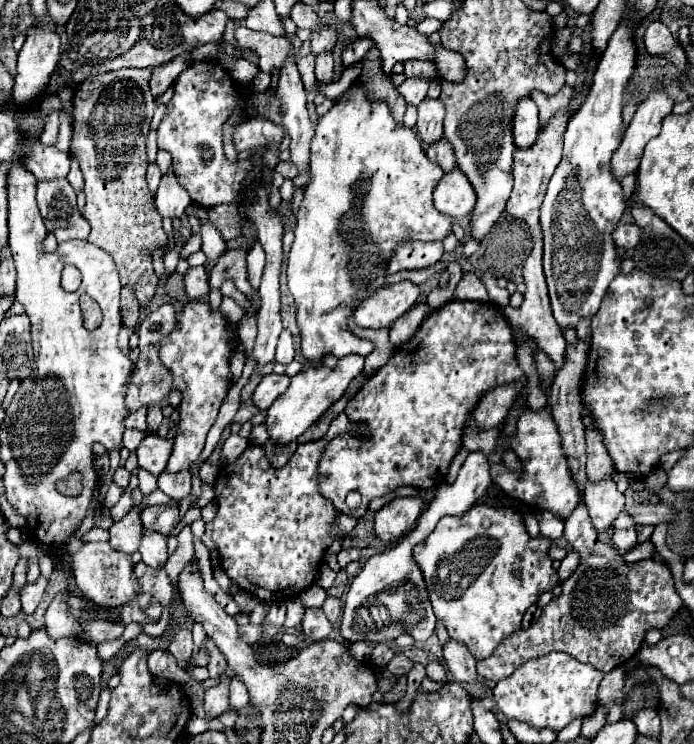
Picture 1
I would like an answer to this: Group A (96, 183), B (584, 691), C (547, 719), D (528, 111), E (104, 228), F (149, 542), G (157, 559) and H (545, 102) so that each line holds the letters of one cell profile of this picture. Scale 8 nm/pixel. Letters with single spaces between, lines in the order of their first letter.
A E
B C
D
F G
H

